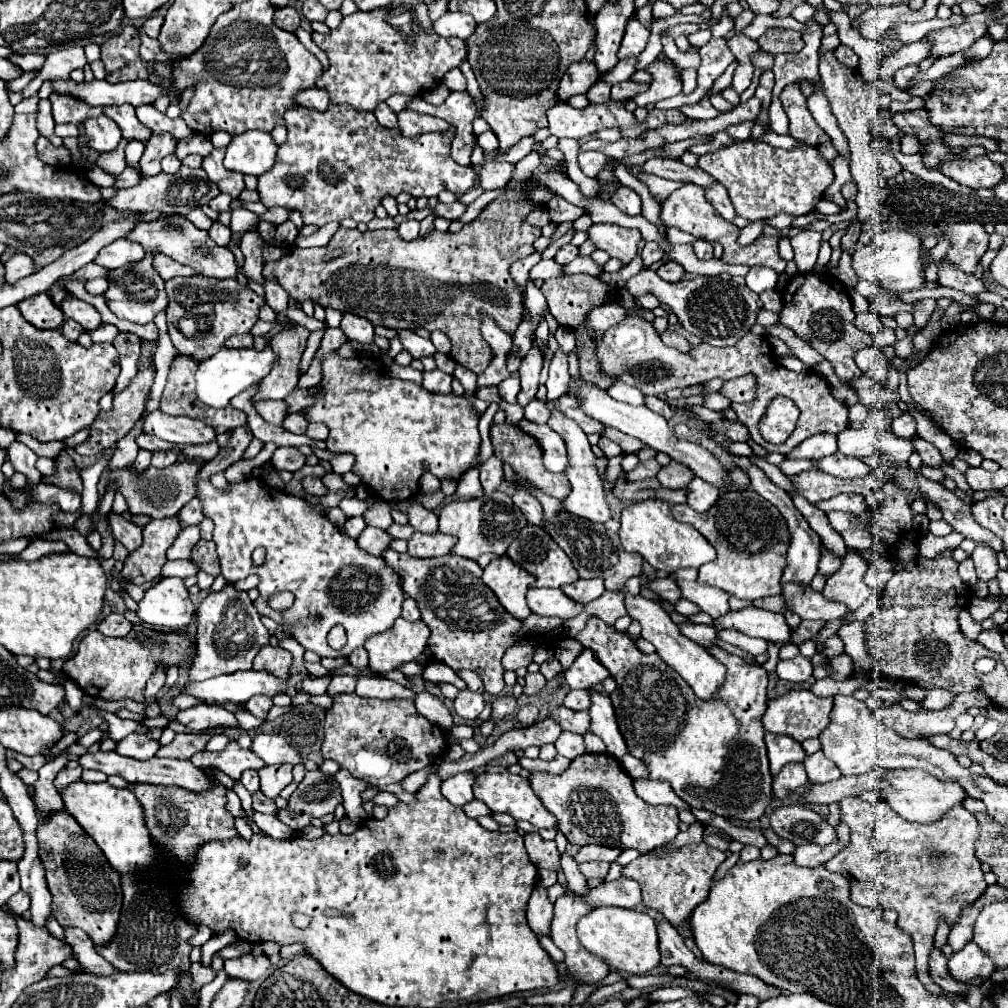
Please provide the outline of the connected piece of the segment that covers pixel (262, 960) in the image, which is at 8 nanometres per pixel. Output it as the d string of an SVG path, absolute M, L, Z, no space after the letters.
M246 954L236 960L224 960L224 970L228 972L228 976L242 980L258 980L268 968L270 968L270 960L266 954L260 956Z

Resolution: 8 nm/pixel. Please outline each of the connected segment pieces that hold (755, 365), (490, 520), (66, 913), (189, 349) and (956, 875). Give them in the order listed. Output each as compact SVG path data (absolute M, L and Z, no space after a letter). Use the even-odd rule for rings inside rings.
M626 316L620 324L612 326L604 332L604 336L598 338L598 360L602 362L602 370L606 374L614 374L616 380L626 382L630 386L636 386L642 394L658 394L668 392L672 388L686 388L692 384L700 384L712 378L732 380L746 374L754 374L756 378L756 398L752 402L744 404L732 404L732 410L740 418L742 424L748 426L750 436L756 444L760 444L768 452L780 452L788 454L792 448L796 448L802 440L828 432L828 434L840 434L848 426L848 408L844 402L836 400L830 394L828 384L816 374L816 372L792 372L784 368L774 356L774 350L768 342L768 336L758 336L754 332L748 332L742 340L738 340L730 348L714 348L706 342L690 346L690 352L680 352L676 348L668 348L660 342L660 336L652 328L648 320L642 320L638 316ZM774 396L788 396L794 400L794 404L800 408L800 420L792 436L784 444L768 444L758 430L758 422L762 414L766 412L766 406Z
M500 490L472 500L452 500L440 510L440 532L456 534L458 542L452 552L470 560L476 560L486 552L504 556L508 546L518 538L526 524L526 516L514 506L512 498Z
M52 814L46 822L40 816L36 830L40 858L46 868L48 890L52 894L52 914L60 926L82 928L96 946L104 946L116 934L116 924L122 908L120 874L110 866L98 844L82 830L74 826L70 814Z
M172 278L166 282L166 292L170 296L170 310L184 310L184 316L168 316L170 340L178 350L178 356L190 356L196 362L216 354L230 336L248 334L258 322L260 308L266 304L264 296L258 296L250 288L246 290L236 278ZM186 320L200 320L200 328L186 328Z
M844 798L840 800L840 820L850 826L850 844L838 852L834 858L830 858L824 868L830 872L838 872L846 876L852 884L852 900L856 904L862 904L866 908L892 908L898 912L898 926L912 934L914 948L918 954L918 978L922 978L922 984L926 990L934 990L934 994L942 994L944 990L930 980L928 974L928 954L932 950L936 926L940 918L946 918L950 924L954 924L962 912L964 906L972 904L982 896L986 890L984 872L980 870L980 862L974 856L974 844L978 840L978 822L974 822L974 816L962 806L956 804L950 808L938 822L934 824L916 824L906 822L894 810L886 806L886 802L870 804L860 798Z

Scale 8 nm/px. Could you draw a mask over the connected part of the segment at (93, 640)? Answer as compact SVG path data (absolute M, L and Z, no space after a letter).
M132 626L122 638L108 638L98 630L88 632L78 652L64 662L64 674L68 674L88 696L102 700L136 700L144 702L146 680L154 670L168 670L170 666L182 666L184 660L194 658L194 644L182 634L162 634L146 626Z

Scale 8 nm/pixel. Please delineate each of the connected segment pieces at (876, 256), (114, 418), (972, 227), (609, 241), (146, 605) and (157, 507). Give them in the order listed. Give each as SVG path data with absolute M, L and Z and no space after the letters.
M888 230L888 234L878 234L874 240L862 248L856 248L854 254L854 270L858 278L870 280L876 286L882 286L884 290L892 294L918 290L922 288L924 272L922 272L922 244L920 238L906 232L906 230Z
M144 340L142 342L142 354L140 354L140 360L138 360L138 374L130 380L130 384L122 392L114 394L114 406L112 406L112 410L98 414L98 418L94 420L94 424L90 428L90 436L82 444L78 444L74 448L78 454L82 454L82 456L102 456L108 448L114 448L114 444L122 436L126 436L132 430L132 426L140 420L140 416L144 412L146 398L148 398L152 382L154 382L154 374L156 374L154 364L152 364L152 356L156 352L156 346L158 346L158 340Z
M954 222L944 226L944 236L950 240L950 248L944 256L956 270L974 274L980 258L988 250L988 232L978 222Z
M594 224L588 230L590 240L610 254L610 258L618 258L622 264L630 264L638 252L638 244L642 240L640 230L622 228L616 224Z
M162 578L152 586L138 604L138 616L150 626L164 626L172 632L182 632L192 620L194 604L180 578Z
M182 460L182 462L176 462L162 470L148 466L144 472L136 472L132 468L118 468L118 470L110 472L106 490L110 486L114 486L114 492L120 492L126 498L128 510L132 514L144 514L150 518L170 518L170 516L178 514L182 510L182 506L188 504L196 496L194 482L196 482L200 468L202 468L202 464L198 464L196 460Z

